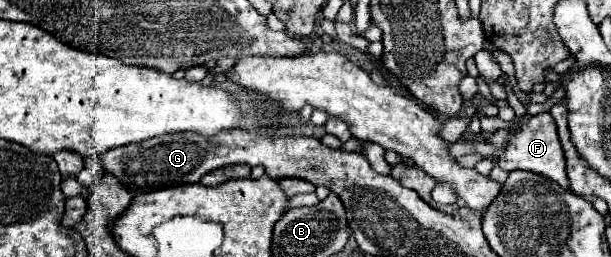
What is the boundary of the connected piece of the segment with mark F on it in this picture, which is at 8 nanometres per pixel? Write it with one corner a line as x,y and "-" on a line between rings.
551,113
533,115
525,123
521,123
521,127
509,139
505,151
497,157
495,163
505,171
525,169
525,171
541,173
541,175
557,181
561,187
569,189
569,179
567,179
567,173
565,173
565,157
563,157
563,149
561,149
561,143
559,143
559,137
557,137
557,127
555,127

